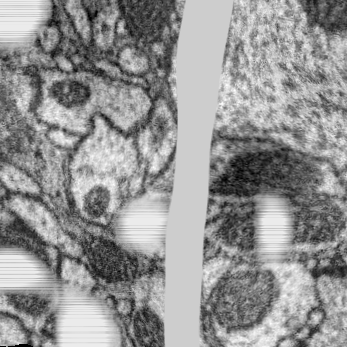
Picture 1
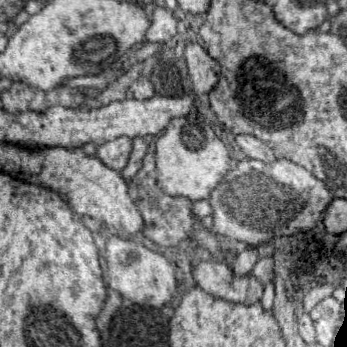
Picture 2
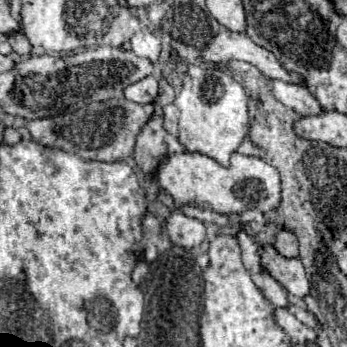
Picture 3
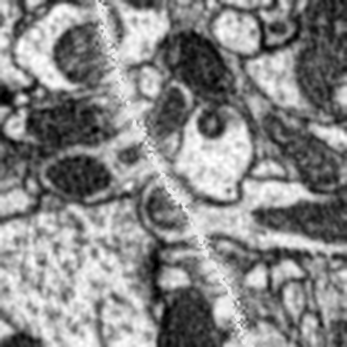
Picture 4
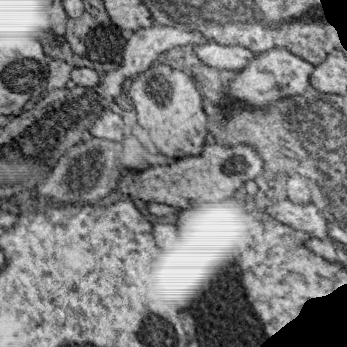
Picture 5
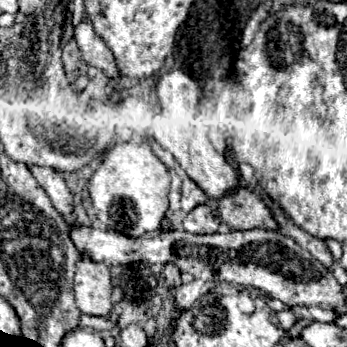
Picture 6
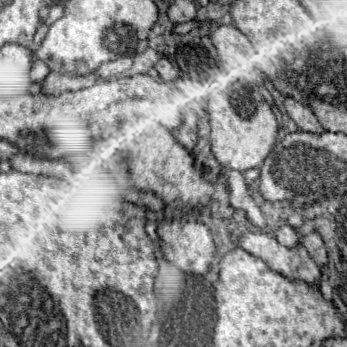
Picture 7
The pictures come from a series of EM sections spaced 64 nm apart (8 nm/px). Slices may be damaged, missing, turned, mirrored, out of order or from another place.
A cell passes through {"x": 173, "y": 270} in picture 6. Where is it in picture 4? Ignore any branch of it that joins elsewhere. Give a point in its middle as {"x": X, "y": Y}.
{"x": 152, "y": 81}

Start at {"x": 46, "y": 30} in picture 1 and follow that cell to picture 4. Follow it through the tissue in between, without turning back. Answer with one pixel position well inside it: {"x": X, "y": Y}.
{"x": 294, "y": 299}

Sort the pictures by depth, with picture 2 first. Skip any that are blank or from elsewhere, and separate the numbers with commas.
2, 7, 6, 5, 3, 1, 4

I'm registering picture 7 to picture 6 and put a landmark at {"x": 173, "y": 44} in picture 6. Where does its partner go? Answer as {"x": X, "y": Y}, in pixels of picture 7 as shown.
{"x": 218, "y": 299}

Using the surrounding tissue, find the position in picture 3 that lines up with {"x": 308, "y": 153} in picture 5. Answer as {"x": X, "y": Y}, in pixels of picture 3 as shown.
{"x": 312, "y": 204}

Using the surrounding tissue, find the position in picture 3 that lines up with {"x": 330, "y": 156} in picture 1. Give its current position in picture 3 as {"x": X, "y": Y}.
{"x": 34, "y": 155}

